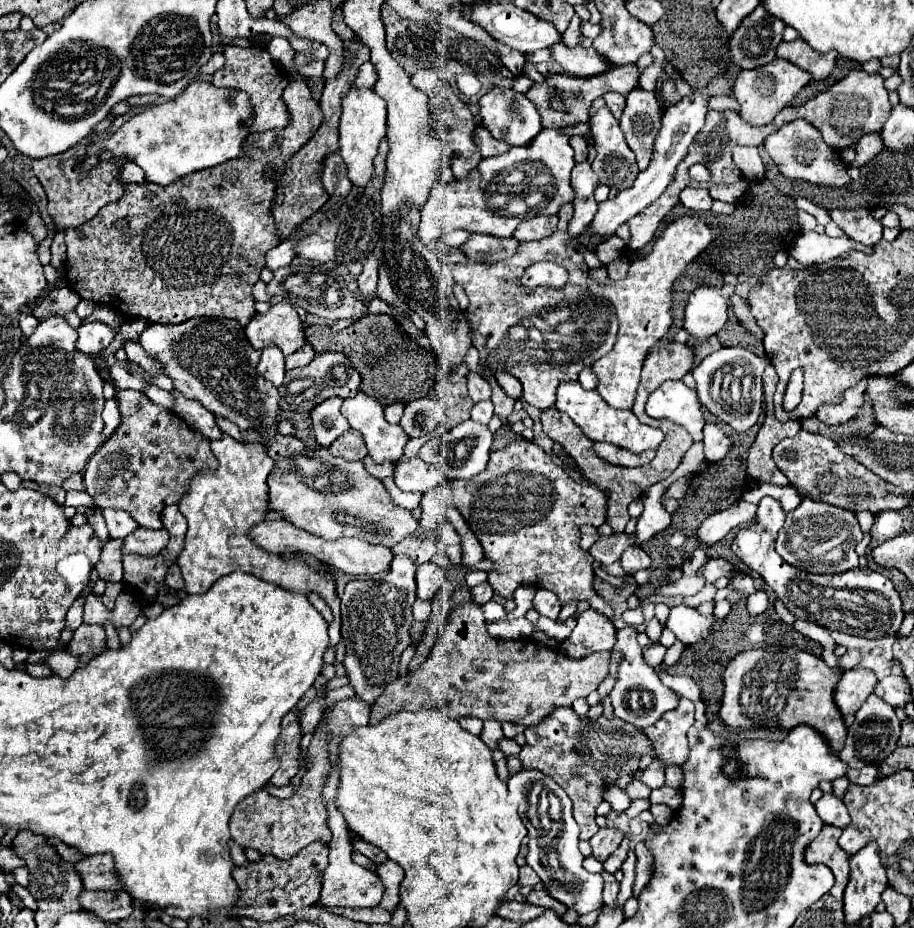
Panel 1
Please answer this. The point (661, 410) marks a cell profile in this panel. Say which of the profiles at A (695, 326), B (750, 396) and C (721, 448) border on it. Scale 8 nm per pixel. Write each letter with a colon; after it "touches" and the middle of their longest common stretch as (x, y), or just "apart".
A: apart
B: touches (699, 399)
C: touches (702, 432)

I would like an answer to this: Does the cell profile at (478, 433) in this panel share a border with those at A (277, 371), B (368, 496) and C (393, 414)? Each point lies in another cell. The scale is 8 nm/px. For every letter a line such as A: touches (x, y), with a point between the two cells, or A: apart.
A: apart
B: apart
C: apart

